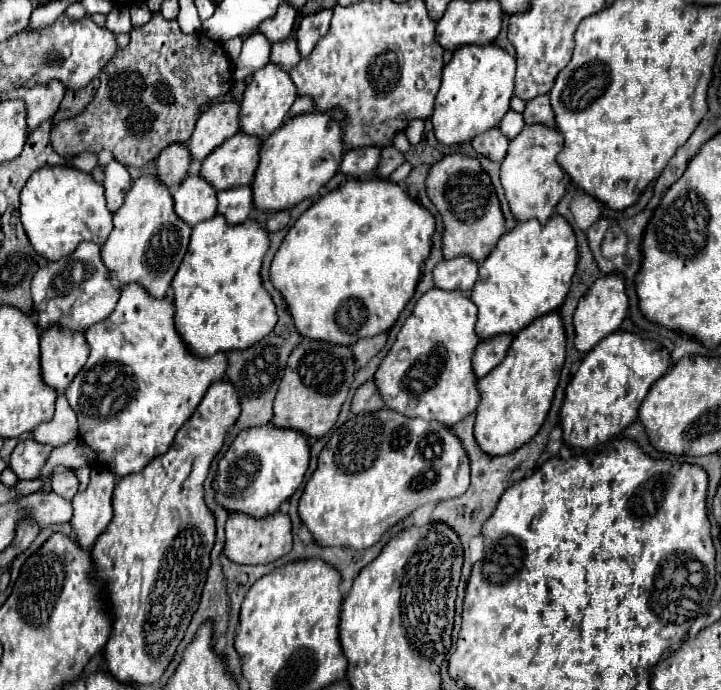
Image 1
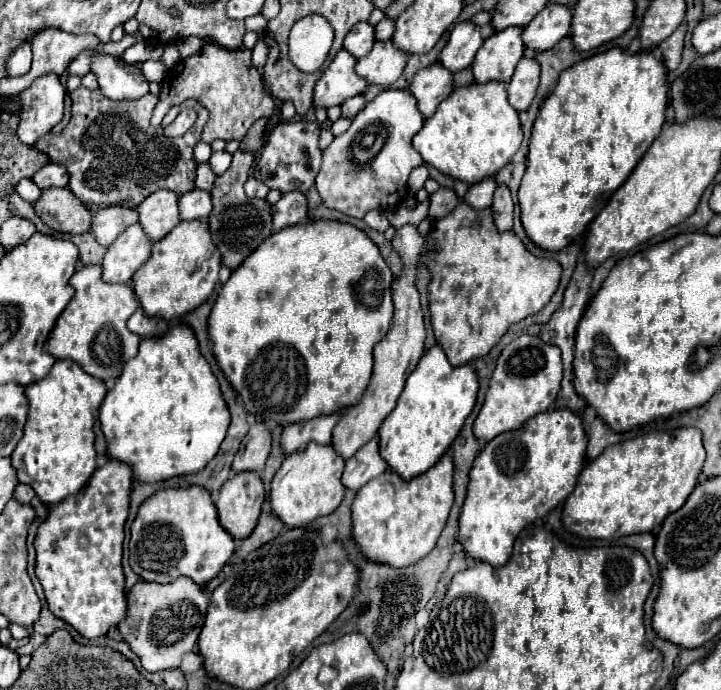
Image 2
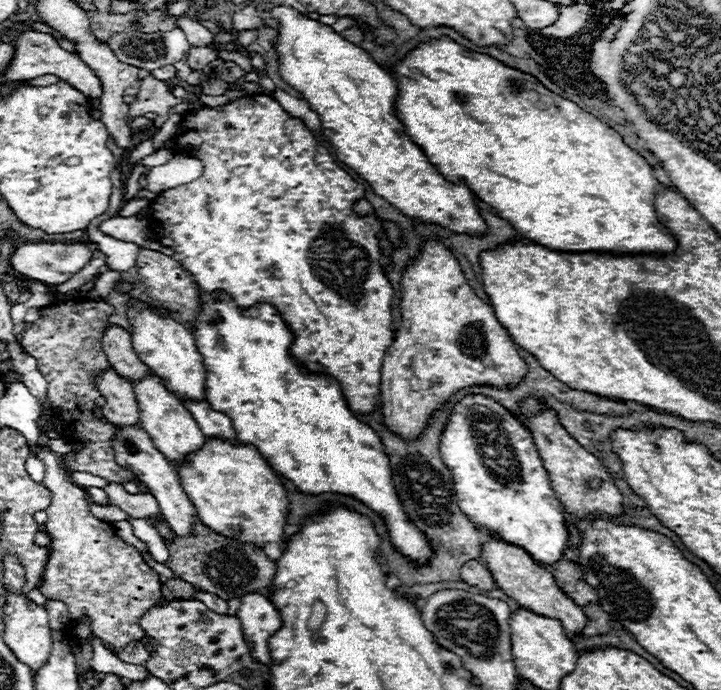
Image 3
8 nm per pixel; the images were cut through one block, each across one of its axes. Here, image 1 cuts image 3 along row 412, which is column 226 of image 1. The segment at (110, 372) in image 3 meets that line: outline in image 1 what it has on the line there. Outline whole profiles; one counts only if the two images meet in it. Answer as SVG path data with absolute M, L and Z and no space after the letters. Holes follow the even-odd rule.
M236 102L212 104L202 112L188 140L192 160L204 160L210 152L214 152L224 140L228 140L236 132Z

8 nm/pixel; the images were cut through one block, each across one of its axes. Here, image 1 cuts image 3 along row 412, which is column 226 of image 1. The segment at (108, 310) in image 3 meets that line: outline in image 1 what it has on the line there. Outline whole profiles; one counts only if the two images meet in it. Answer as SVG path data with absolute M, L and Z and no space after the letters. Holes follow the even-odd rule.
M154 14L152 20L130 32L130 42L126 48L120 48L114 58L100 72L100 86L96 96L86 106L86 110L70 120L62 120L52 126L52 146L64 158L74 158L82 152L110 150L118 162L124 166L142 168L146 162L154 160L160 150L168 144L186 144L192 134L192 126L200 116L204 104L214 98L222 98L232 88L232 64L224 46L212 42L206 34L184 34L176 20L166 20L160 14Z

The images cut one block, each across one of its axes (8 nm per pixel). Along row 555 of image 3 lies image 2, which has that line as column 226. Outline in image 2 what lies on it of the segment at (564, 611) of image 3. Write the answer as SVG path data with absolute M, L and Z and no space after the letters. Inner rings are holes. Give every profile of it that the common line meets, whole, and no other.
M246 470L234 474L220 490L216 500L220 524L232 532L234 540L248 538L256 528L262 504L266 500L266 490L262 476L258 472Z

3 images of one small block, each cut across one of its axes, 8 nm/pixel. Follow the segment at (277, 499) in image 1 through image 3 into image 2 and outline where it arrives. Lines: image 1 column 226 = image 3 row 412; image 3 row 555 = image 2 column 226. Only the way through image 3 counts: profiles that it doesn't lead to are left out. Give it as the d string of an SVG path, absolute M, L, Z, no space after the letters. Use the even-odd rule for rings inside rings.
M186 486L186 488L162 488L154 492L138 510L136 520L132 524L132 538L130 538L130 566L132 570L146 582L168 584L178 580L180 576L192 578L196 584L204 586L212 578L220 574L224 564L232 558L236 550L234 538L226 528L222 528L218 520L218 510L210 498L210 492L200 486Z

